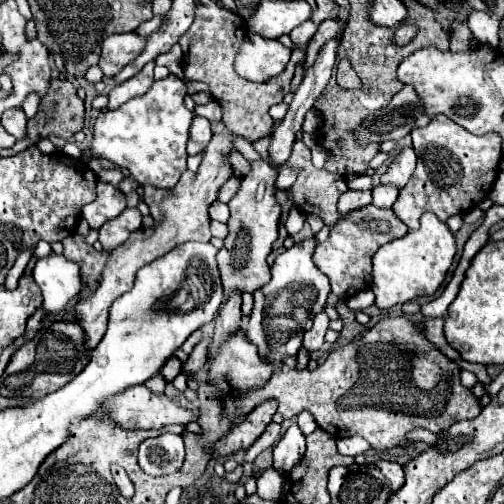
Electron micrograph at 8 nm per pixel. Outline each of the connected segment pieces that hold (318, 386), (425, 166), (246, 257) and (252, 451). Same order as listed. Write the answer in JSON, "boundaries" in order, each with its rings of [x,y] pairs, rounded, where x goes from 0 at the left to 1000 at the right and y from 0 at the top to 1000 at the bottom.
{"boundaries":[[[[758,631],[734,655],[702,671],[694,683],[663,694],[643,722],[635,722],[623,738],[615,734],[567,734],[552,730],[548,742],[532,754],[532,762],[500,782],[488,782],[476,794],[480,817],[500,817],[516,798],[532,790],[552,794],[552,817],[560,829],[583,829],[599,813],[615,813],[623,833],[639,853],[647,853],[659,869],[694,869],[702,861],[718,865],[746,893],[766,893],[778,885],[802,881],[802,865],[821,849],[845,849],[861,861],[873,853],[889,853],[909,833],[940,829],[952,821],[956,806],[948,790],[937,786],[929,770],[913,762],[913,730],[905,718],[889,714],[865,687],[857,687],[829,651],[833,639],[817,639],[806,631]]],[[[877,226],[857,234],[849,250],[817,258],[817,290],[825,298],[829,321],[817,353],[794,377],[778,417],[810,452],[829,452],[829,437],[841,421],[857,421],[877,440],[885,440],[901,425],[921,425],[944,413],[968,389],[984,357],[988,325],[996,317],[992,286],[992,266],[972,262],[964,270],[940,270]]],[[[500,321],[500,341],[492,349],[480,353],[480,369],[472,377],[472,385],[452,401],[456,409],[456,437],[452,437],[452,472],[444,476],[444,496],[433,500],[433,532],[437,532],[437,548],[440,548],[440,563],[444,563],[444,583],[452,591],[452,583],[460,575],[492,575],[504,579],[512,571],[520,571],[524,563],[536,560],[536,532],[532,532],[532,504],[540,496],[544,476],[552,472],[552,433],[556,433],[556,409],[544,393],[544,361],[548,361],[552,337],[540,333],[536,325],[524,321]]],[[[540,837],[540,841],[536,841],[536,845],[516,861],[516,869],[504,877],[504,885],[488,893],[484,913],[488,913],[488,917],[504,917],[504,913],[508,913],[508,905],[512,905],[520,893],[536,889],[552,865],[556,865],[556,841]]]]}

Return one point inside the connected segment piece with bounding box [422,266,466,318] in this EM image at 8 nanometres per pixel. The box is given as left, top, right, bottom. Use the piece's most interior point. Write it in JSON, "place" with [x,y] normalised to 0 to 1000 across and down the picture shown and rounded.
{"place":[867,611]}

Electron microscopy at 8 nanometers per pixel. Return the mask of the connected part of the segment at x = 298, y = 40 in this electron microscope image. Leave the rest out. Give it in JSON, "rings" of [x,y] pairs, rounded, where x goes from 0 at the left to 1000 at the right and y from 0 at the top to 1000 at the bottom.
{"rings":[[[611,40],[611,44],[603,44],[603,48],[595,48],[587,60],[579,60],[579,67],[575,67],[575,79],[591,91],[591,95],[603,95],[607,91],[607,83],[619,75],[619,67],[627,63],[627,48],[619,44],[619,40]]]}

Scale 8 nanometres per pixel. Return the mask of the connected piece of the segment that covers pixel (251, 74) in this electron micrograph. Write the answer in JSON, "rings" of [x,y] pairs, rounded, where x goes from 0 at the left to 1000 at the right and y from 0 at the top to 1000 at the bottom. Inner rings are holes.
{"rings":[[[492,63],[468,107],[464,139],[496,163],[532,163],[563,139],[571,115],[575,95],[560,91],[552,79]]]}

